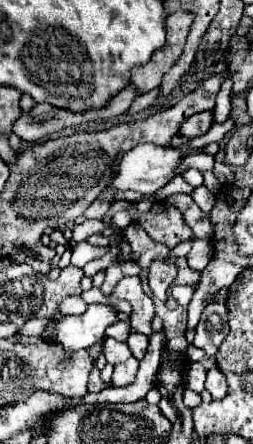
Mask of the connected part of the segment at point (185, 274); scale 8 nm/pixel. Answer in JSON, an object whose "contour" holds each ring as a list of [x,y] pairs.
{"contour":[[[186,264],[178,266],[178,276],[176,276],[176,285],[188,285],[198,287],[198,280],[200,280],[200,272],[188,268]]]}

